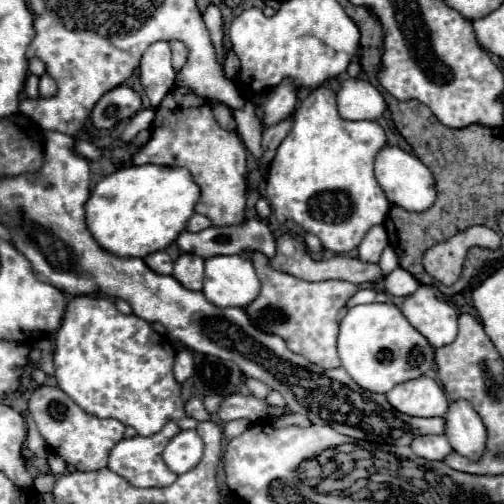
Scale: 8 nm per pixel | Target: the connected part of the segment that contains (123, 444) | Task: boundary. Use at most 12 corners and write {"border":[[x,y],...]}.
{"border":[[181,428],[121,440],[109,468],[133,486],[175,482],[161,452]]}

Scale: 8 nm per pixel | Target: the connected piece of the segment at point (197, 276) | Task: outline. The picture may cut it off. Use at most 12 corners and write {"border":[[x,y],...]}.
{"border":[[181,254],[173,276],[189,290],[203,288],[203,258]]}

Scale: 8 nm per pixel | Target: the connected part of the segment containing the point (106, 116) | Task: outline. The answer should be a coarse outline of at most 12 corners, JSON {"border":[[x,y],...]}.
{"border":[[129,86],[107,92],[91,112],[97,128],[111,128],[141,110]]}

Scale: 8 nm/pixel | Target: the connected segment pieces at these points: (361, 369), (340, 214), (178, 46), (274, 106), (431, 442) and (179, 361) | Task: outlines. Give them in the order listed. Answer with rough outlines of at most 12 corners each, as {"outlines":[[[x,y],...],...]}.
{"outlines":[[[395,304],[349,308],[341,366],[385,394],[433,366],[435,348]],[[327,86],[295,110],[265,196],[323,248],[383,224],[377,122]],[[171,42],[173,68],[179,70],[187,62],[187,46]],[[285,78],[269,92],[263,126],[287,118],[297,106],[297,88]],[[445,436],[413,438],[411,450],[427,460],[443,460],[451,452]],[[177,352],[175,380],[183,384],[193,374],[193,354]]]}

